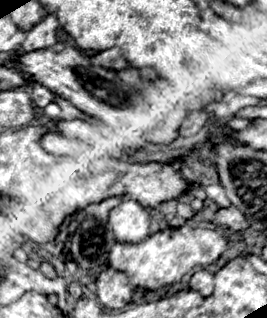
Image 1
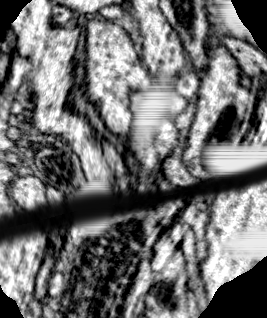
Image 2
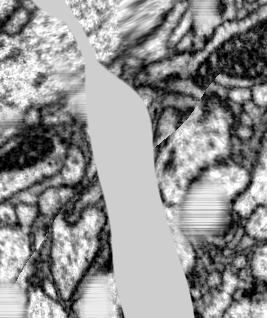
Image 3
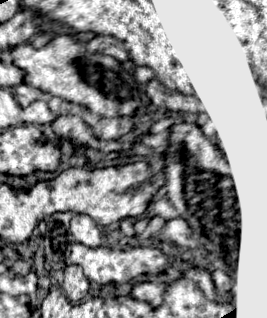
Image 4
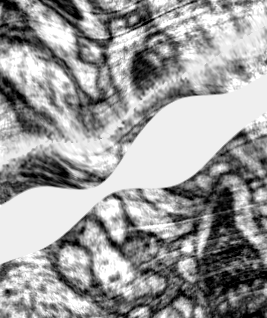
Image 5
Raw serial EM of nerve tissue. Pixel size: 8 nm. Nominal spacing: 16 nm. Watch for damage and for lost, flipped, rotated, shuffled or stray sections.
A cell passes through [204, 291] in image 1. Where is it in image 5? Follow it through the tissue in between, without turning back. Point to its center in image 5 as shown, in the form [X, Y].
[141, 316]

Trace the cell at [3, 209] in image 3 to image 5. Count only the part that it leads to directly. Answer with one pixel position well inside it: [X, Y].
[93, 53]

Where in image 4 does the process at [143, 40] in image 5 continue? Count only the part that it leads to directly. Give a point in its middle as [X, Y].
[104, 85]

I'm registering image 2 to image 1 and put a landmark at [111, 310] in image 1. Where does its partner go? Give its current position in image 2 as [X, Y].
[10, 191]

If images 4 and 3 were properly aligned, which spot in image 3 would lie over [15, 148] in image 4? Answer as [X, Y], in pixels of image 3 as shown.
[69, 242]

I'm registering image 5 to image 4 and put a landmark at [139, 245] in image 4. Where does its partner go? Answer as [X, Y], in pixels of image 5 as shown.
[155, 267]

